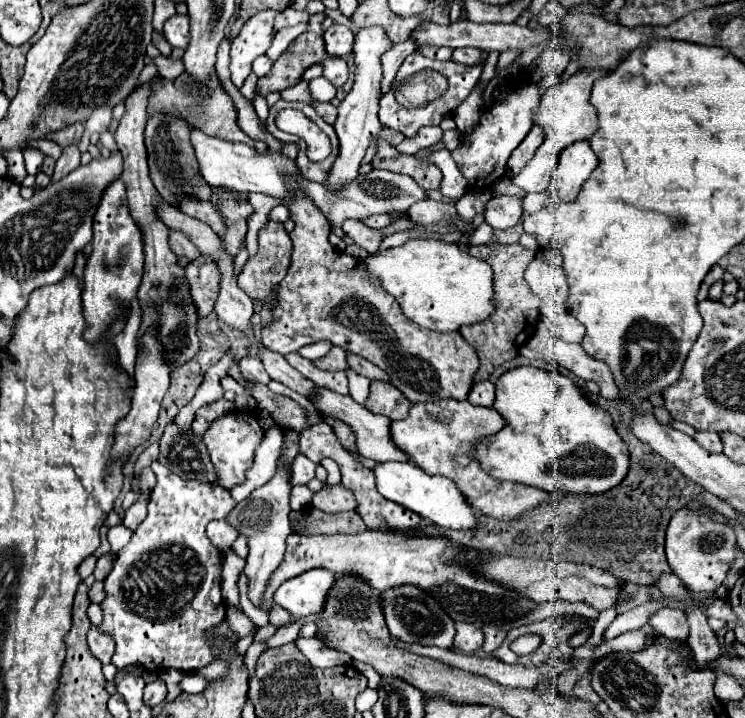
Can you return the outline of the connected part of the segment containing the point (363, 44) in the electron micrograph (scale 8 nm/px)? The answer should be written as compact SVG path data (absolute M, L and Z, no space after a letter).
M366 27L356 35L354 43L354 61L356 61L356 79L352 91L344 97L344 101L338 105L338 119L334 123L334 131L340 141L340 153L338 159L334 161L328 177L326 177L326 189L338 193L344 185L348 185L352 179L358 175L360 161L368 149L368 145L378 137L382 131L380 121L378 121L378 91L380 91L380 81L382 81L382 65L380 65L380 55L390 49L392 45L388 43L388 37L380 27Z

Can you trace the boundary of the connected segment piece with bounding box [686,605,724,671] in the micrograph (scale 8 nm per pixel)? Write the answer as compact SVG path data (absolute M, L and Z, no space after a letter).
M690 605L686 609L686 615L688 615L690 631L692 631L692 635L688 637L688 647L692 649L692 655L696 659L694 663L700 671L710 669L710 663L720 659L724 655L724 651L720 649L716 633L710 629L710 625L706 621L706 615L702 613L700 607Z

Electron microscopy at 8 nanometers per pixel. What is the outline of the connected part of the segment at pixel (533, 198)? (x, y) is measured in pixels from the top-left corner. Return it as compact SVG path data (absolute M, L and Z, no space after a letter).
M546 191L546 193L528 193L528 195L522 199L522 203L524 203L524 213L536 213L536 211L540 211L550 199L552 199L550 191Z

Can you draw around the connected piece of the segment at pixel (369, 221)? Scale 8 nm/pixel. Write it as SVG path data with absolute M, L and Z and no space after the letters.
M374 214L362 221L368 227L378 230L392 224L395 219L390 217L388 214Z

